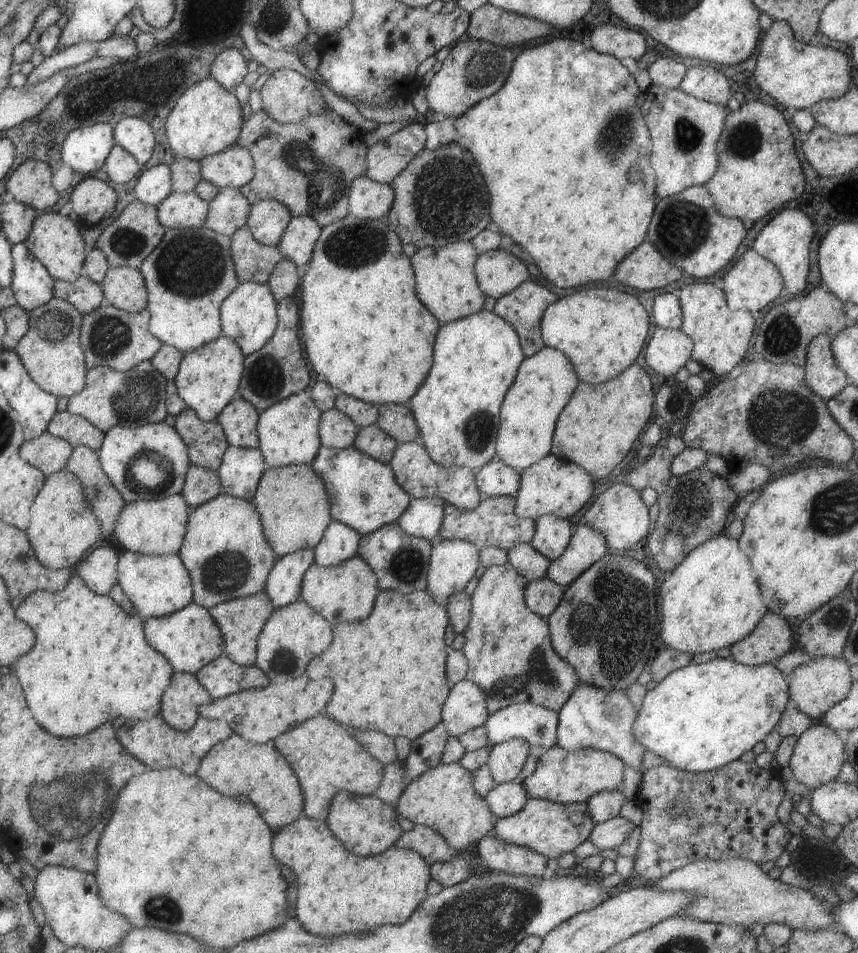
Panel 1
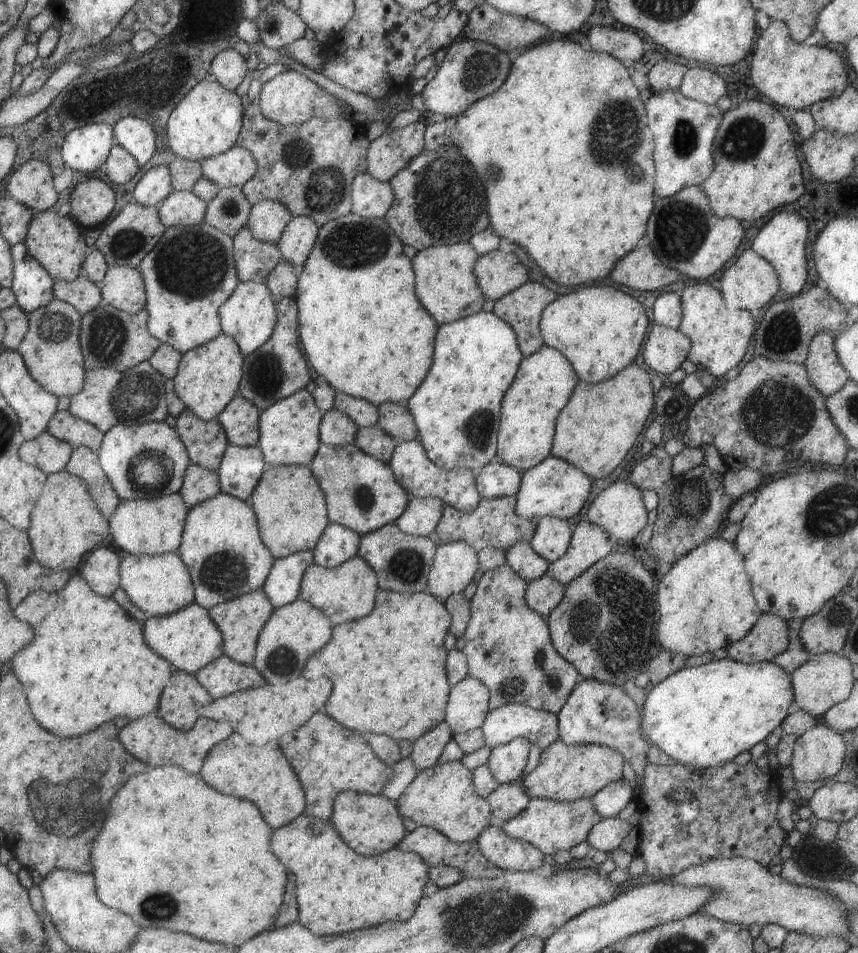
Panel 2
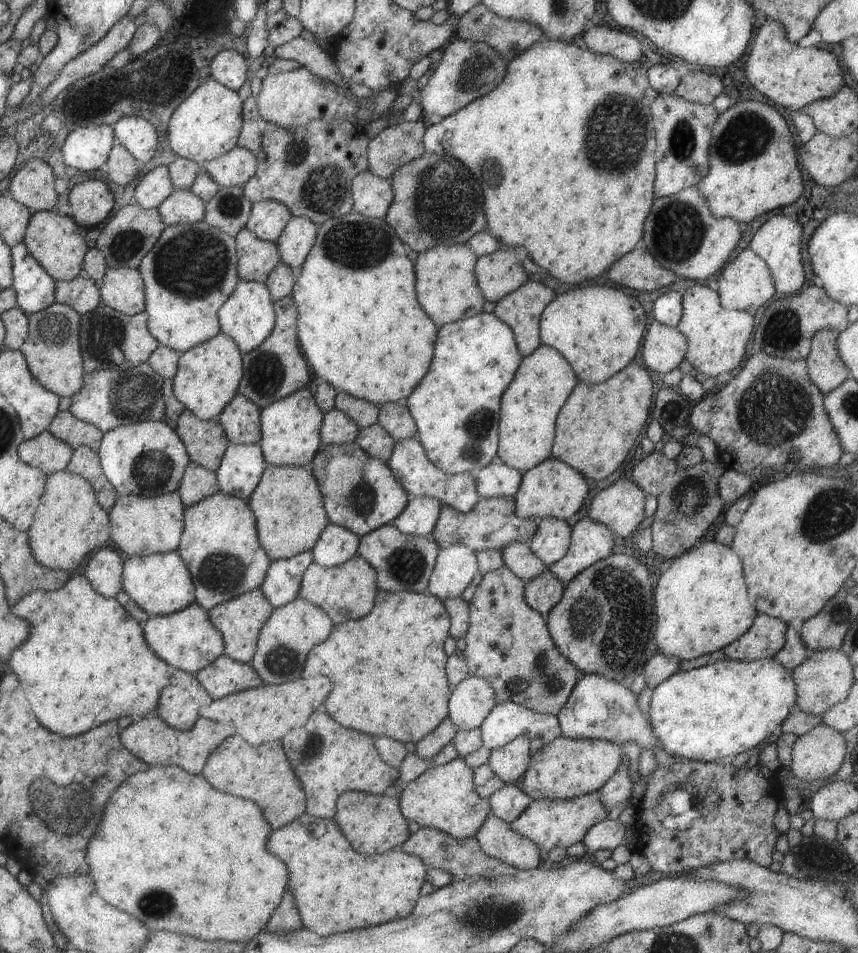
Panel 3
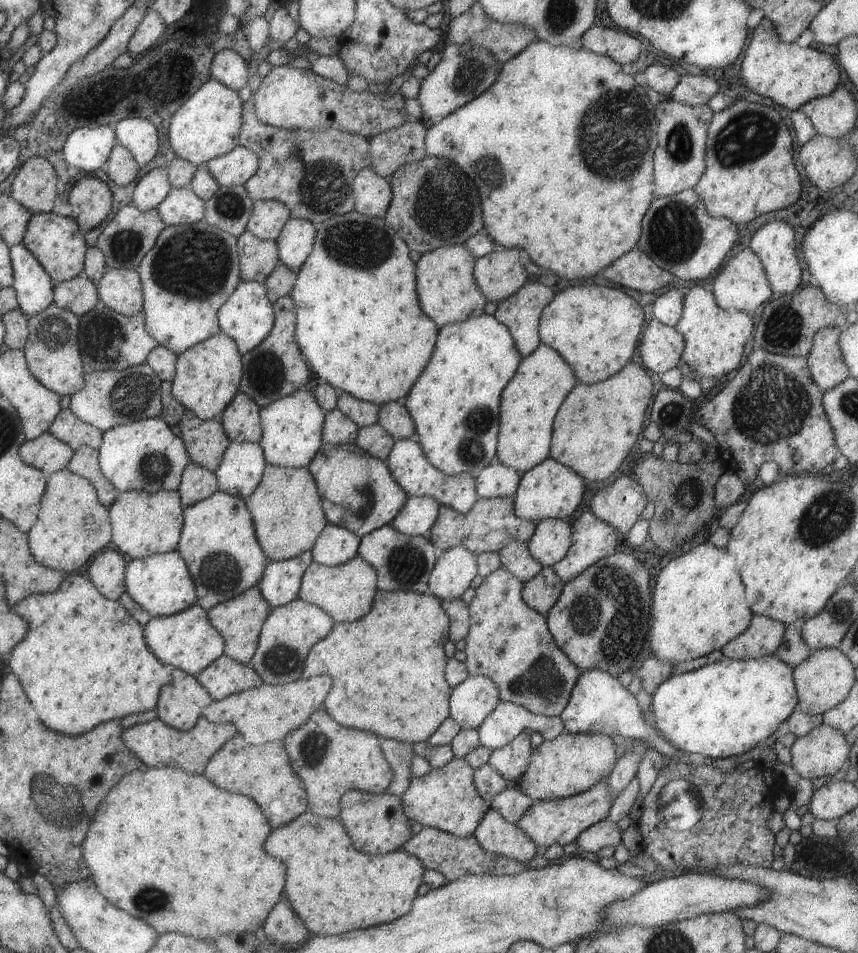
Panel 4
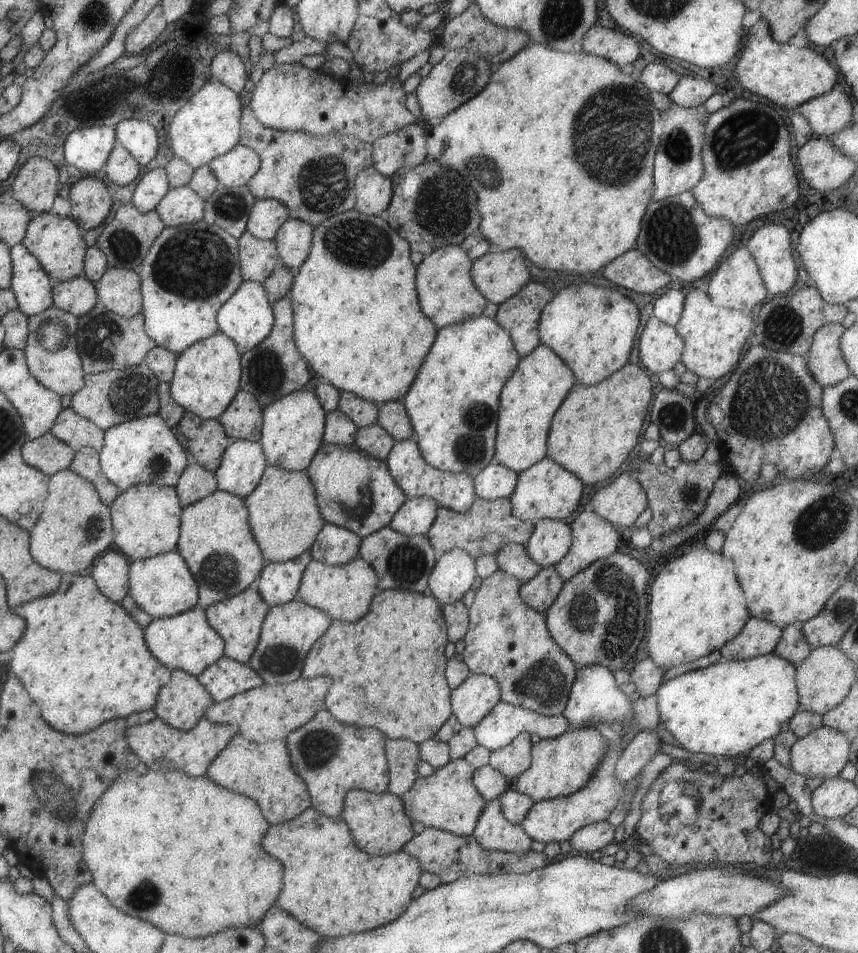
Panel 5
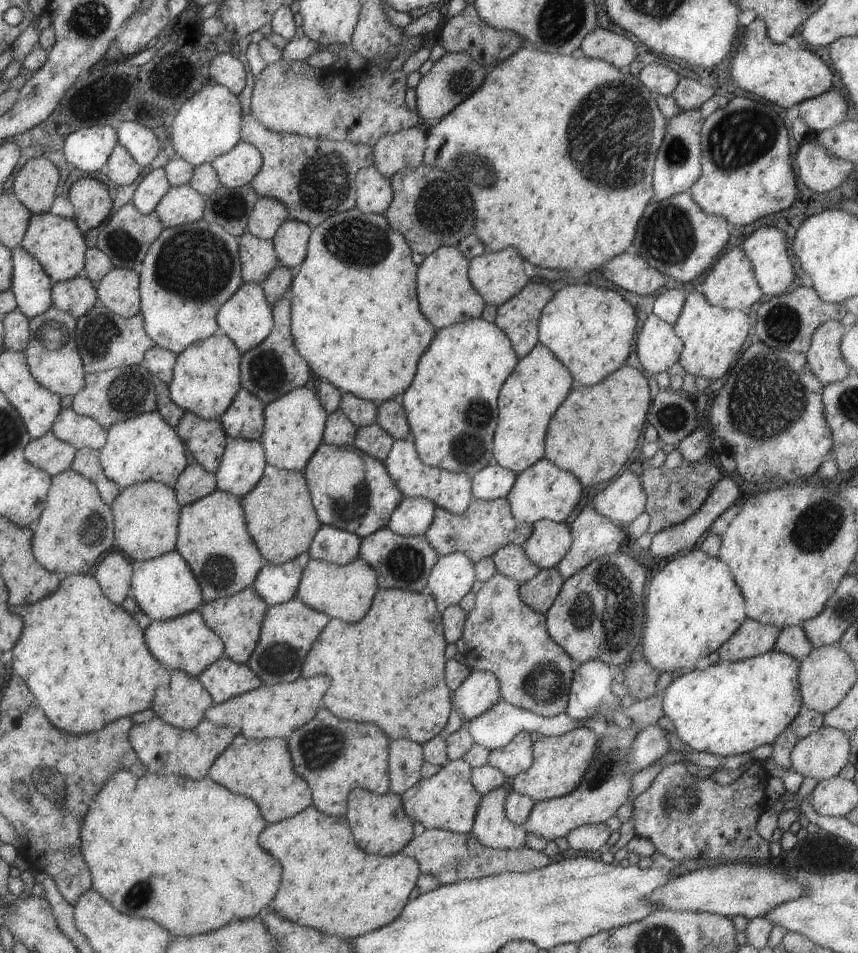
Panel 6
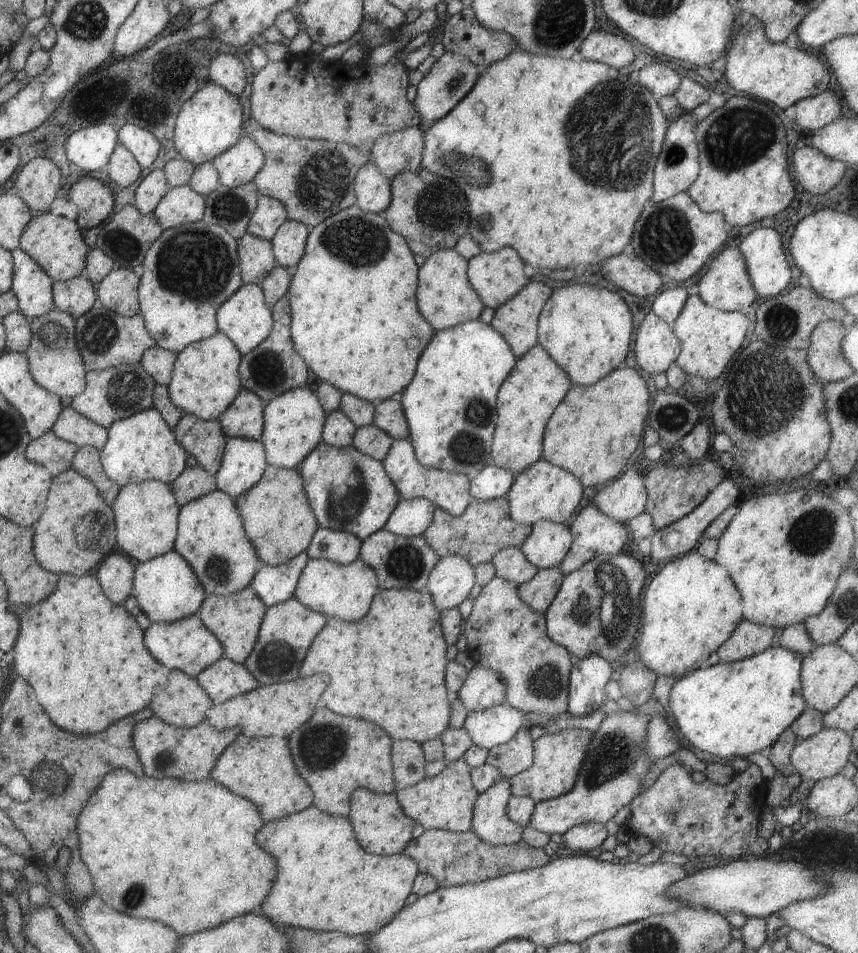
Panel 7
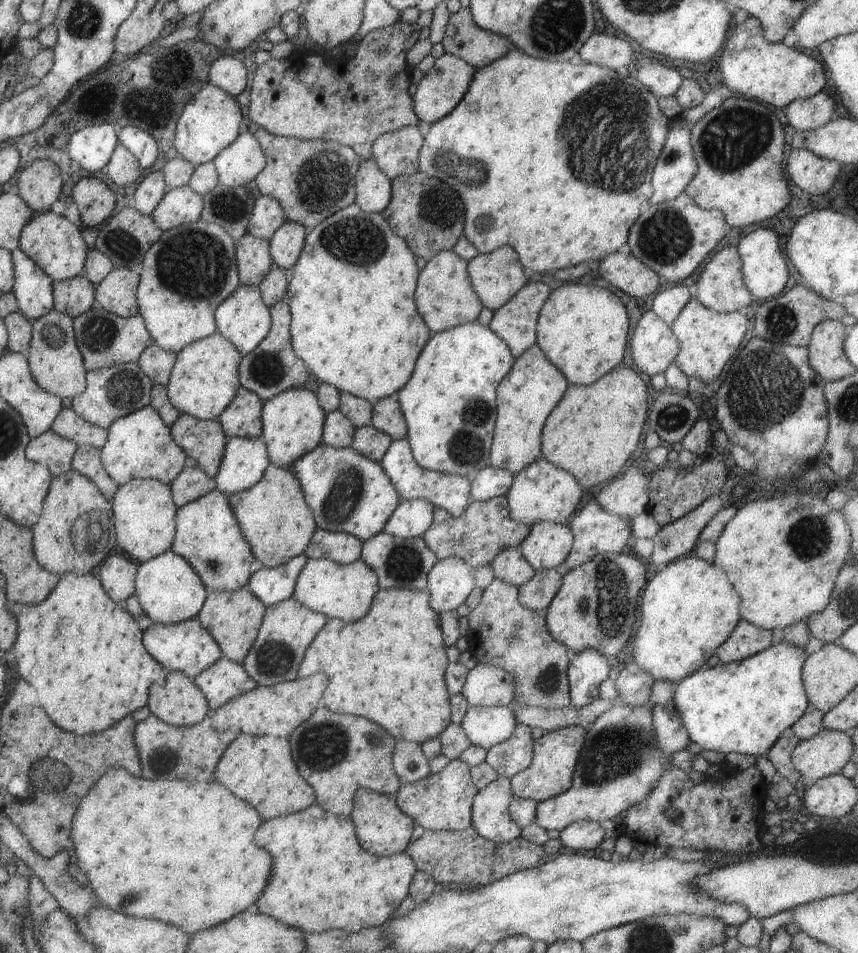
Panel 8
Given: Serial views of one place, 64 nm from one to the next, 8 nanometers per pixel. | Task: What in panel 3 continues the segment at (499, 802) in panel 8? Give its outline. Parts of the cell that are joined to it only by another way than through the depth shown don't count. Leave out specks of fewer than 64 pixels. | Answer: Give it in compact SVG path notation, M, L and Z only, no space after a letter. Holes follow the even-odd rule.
M489 815L474 836L481 852L517 870L539 867L539 848L507 826L503 820Z

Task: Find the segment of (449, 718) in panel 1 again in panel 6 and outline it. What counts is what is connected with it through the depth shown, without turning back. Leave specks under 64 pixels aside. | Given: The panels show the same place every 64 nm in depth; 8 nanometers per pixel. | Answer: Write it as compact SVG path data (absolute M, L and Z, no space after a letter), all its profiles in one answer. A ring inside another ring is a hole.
M474 670L452 693L451 699L452 705L459 710L466 723L499 702L499 684L495 676L483 670Z

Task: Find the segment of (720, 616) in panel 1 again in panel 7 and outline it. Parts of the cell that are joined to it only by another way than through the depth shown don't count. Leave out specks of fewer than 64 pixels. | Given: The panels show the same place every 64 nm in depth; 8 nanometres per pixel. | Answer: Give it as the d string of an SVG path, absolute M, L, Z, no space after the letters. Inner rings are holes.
M695 550L667 561L649 580L643 592L641 628L634 646L639 653L639 661L657 675L675 676L676 680L687 676L689 672L700 669L701 662L716 652L737 628L743 620L742 609L741 596L722 565L706 560Z

